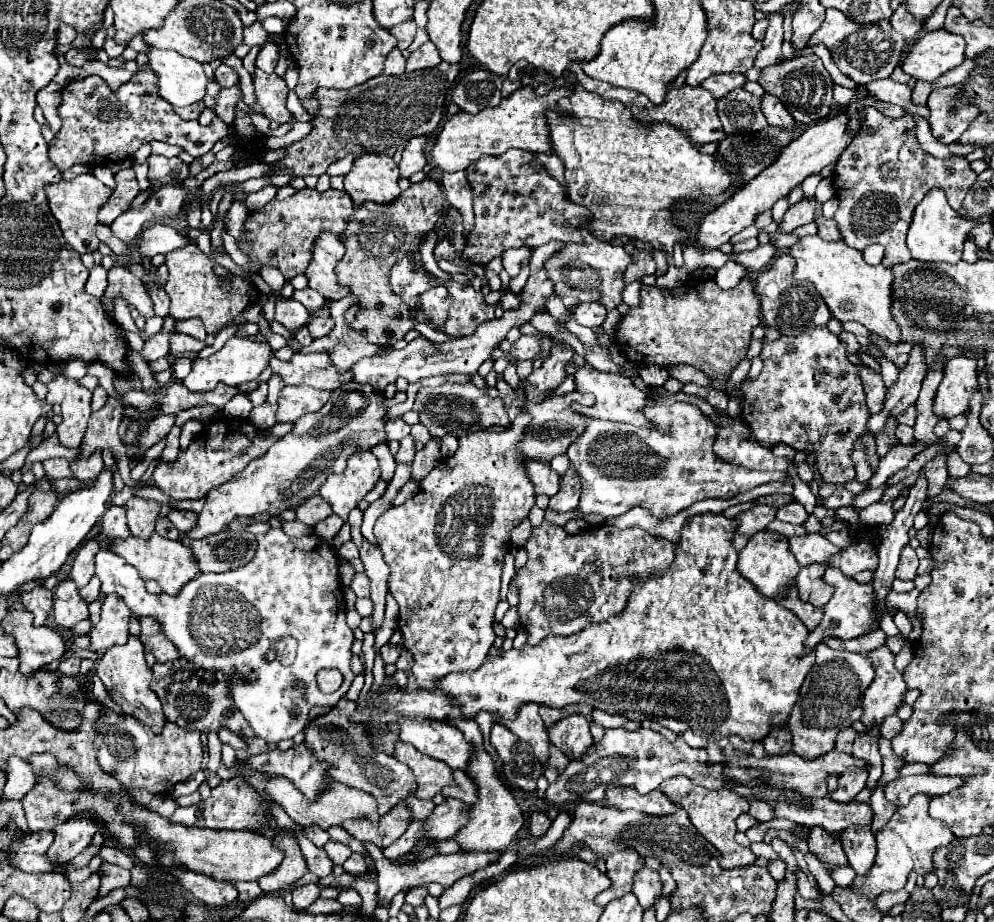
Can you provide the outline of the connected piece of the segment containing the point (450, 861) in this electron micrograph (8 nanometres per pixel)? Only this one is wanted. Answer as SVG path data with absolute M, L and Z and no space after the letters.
M364 842L363 845L369 852L371 852L371 858L377 866L377 882L379 882L379 898L383 900L391 900L399 890L403 888L415 888L415 886L423 886L423 884L431 884L431 882L439 882L441 886L449 888L455 880L463 878L463 876L469 876L493 862L499 860L499 856L503 852L457 852L457 854L437 854L433 858L427 858L423 862L411 862L411 864L393 864L391 860L387 860L379 848L373 848L373 844Z

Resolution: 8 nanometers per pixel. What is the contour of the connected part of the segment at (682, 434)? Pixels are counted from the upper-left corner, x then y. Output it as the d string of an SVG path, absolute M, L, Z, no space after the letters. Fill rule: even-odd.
M675 402L673 406L647 408L647 420L651 420L653 424L651 428L635 428L631 424L619 424L609 420L595 420L595 418L587 422L585 434L579 436L579 440L575 440L575 444L571 444L569 448L569 460L579 472L583 482L581 502L577 506L579 512L583 514L595 512L595 514L601 514L603 518L611 518L611 516L625 514L625 510L631 506L643 506L655 518L671 518L673 514L705 498L733 498L761 484L787 482L785 472L755 472L755 470L721 462L713 454L717 426L709 418L705 418L701 410L693 404Z

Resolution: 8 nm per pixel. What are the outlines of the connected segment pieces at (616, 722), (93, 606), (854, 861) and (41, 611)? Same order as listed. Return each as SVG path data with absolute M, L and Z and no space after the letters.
M593 712L593 720L599 722L603 728L617 728L617 726L625 726L629 730L637 730L639 728L637 722L631 722L631 720L623 718L623 716L609 716L605 712Z
M102 592L101 596L97 600L88 605L90 612L91 628L93 628L100 619L101 606L105 597L106 594Z
M847 828L843 832L843 850L857 876L865 876L875 862L875 836L871 828Z
M37 586L31 592L23 592L21 602L29 612L33 612L35 626L41 626L53 608L53 592L43 586Z

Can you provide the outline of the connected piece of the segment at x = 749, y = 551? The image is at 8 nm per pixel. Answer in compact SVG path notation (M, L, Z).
M757 532L747 546L739 554L737 570L741 576L745 576L765 598L781 598L785 592L795 584L795 578L799 574L799 564L795 556L791 556L789 540L777 532Z

